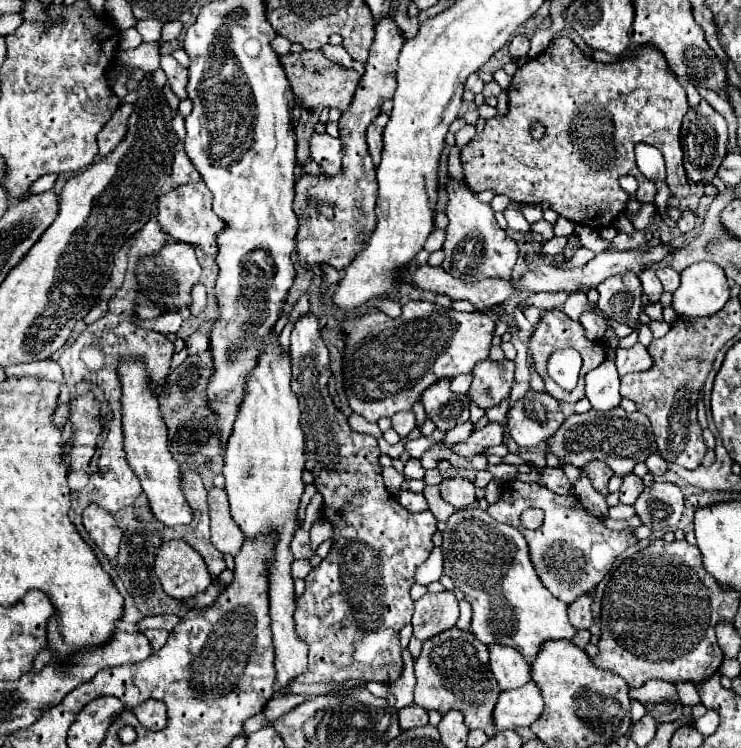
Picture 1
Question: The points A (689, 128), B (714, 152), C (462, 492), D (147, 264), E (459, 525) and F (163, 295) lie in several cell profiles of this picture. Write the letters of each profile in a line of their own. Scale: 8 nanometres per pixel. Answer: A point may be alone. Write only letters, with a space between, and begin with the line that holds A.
A B
C
D F
E

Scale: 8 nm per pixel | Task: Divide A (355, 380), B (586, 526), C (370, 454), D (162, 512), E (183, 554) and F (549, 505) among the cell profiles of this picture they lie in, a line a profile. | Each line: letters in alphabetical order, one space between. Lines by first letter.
A
B F
C
D
E

